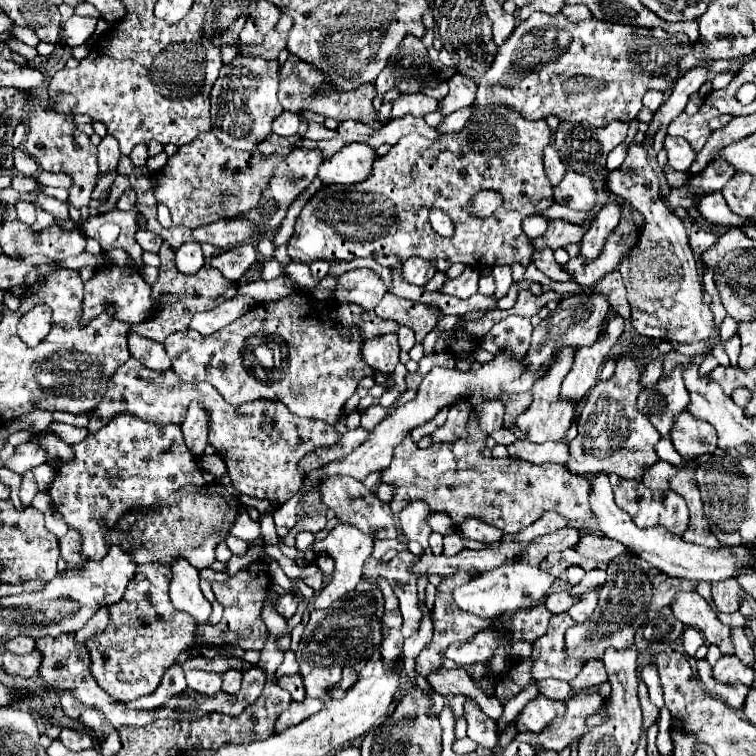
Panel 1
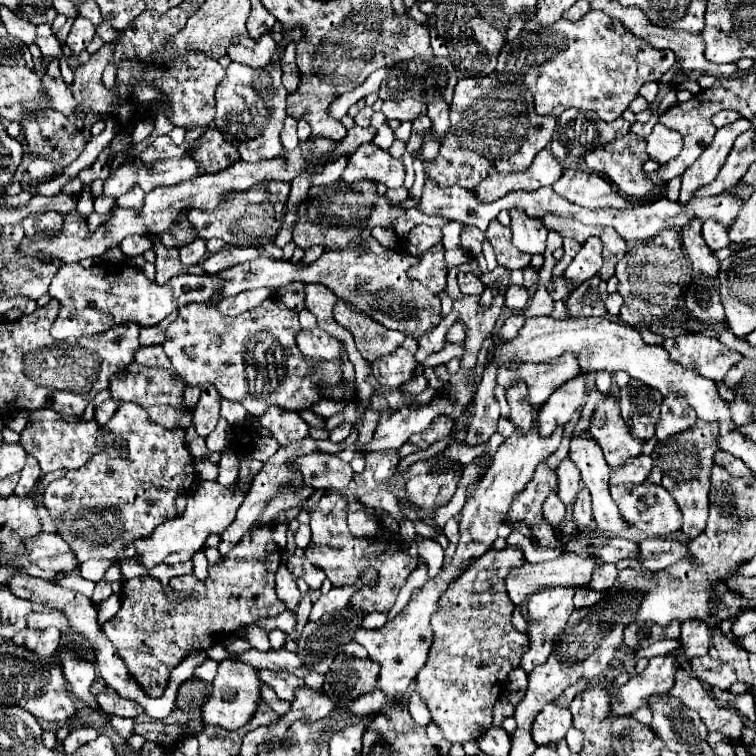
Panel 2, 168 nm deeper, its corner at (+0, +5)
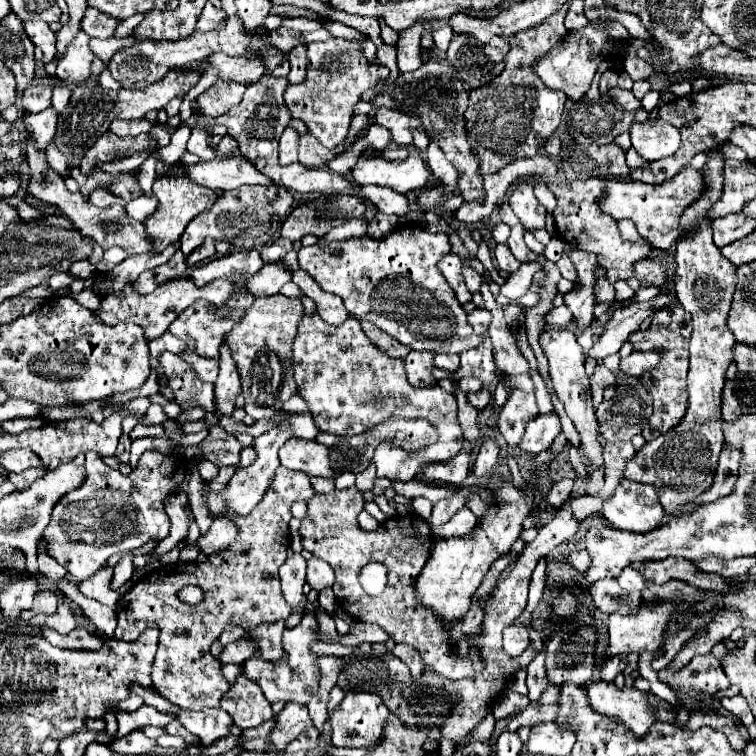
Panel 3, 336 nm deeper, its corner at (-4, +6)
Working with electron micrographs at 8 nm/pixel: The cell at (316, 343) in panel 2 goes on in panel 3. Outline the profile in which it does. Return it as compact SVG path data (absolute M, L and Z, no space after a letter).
M303 314L293 340L293 370L297 394L307 402L315 426L321 432L347 436L361 434L365 426L377 426L391 416L425 418L439 430L439 440L415 452L405 452L391 443L376 447L373 463L378 478L409 482L417 472L433 462L445 462L463 448L463 434L457 420L457 400L451 392L437 388L415 388L407 382L403 358L391 358L375 348L363 334L357 318L347 318L341 326L327 324L319 314Z

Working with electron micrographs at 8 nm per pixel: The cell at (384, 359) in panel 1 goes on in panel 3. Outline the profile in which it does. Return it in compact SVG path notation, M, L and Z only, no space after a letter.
M411 350L405 358L405 370L409 382L415 386L437 386L437 378L431 374L433 370L433 352L417 352Z

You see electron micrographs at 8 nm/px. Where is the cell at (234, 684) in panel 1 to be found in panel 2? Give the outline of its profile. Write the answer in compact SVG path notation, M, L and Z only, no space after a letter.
M235 659L221 661L217 677L213 681L213 695L203 707L203 721L225 727L225 729L239 729L253 717L259 697L261 693L257 685L257 671L253 667Z

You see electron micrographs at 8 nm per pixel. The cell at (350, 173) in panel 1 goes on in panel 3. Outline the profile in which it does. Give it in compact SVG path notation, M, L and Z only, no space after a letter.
M413 150L403 162L389 162L379 152L375 152L371 158L359 158L351 176L359 186L375 184L391 188L399 194L407 194L409 190L421 192L423 188L431 186L427 182L429 166L425 164L419 150Z

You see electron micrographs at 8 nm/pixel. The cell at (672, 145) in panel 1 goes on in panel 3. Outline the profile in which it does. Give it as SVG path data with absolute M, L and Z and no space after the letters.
M657 118L655 122L653 120L633 122L629 128L629 136L631 146L645 160L659 160L673 156L673 152L677 152L681 144L679 130L661 118Z

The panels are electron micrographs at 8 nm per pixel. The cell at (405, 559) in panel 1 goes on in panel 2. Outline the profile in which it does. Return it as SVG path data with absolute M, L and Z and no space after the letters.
M327 493L321 497L317 509L309 511L311 515L311 543L307 547L307 559L321 567L333 585L347 585L361 581L365 569L373 567L377 571L377 587L363 585L355 597L351 599L355 609L363 609L367 613L381 611L387 613L399 595L399 589L405 585L409 573L417 567L417 559L409 557L401 547L395 547L395 541L379 547L379 539L353 539L347 529L347 511L345 511L345 495Z

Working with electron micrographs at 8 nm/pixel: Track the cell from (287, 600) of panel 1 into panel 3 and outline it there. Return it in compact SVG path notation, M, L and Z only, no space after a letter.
M293 554L287 558L287 562L279 568L279 580L281 580L281 592L285 600L297 608L301 606L305 594L305 558L301 554Z

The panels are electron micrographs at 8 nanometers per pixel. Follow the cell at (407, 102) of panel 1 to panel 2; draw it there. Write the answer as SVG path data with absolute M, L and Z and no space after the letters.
M403 99L403 101L385 101L383 103L383 115L387 119L397 121L415 121L417 117L427 113L427 103L417 99Z

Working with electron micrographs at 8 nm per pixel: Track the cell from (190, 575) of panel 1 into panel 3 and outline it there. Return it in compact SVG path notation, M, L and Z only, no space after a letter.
M291 412L291 416L281 422L277 428L265 432L263 436L255 438L255 450L257 450L257 460L249 466L249 468L241 468L233 474L233 478L229 480L227 484L227 492L223 494L211 494L209 492L209 484L205 482L205 492L207 492L207 500L209 500L209 510L215 518L221 518L227 510L225 506L229 508L229 512L235 512L237 514L249 514L263 498L263 494L269 490L269 486L273 484L273 478L275 478L275 470L280 466L280 460L278 456L279 448L281 444L285 444L285 440L289 440L289 436L301 436L301 438L307 438L307 440L313 440L319 432L317 432L317 426L313 424L313 418L309 414L299 414L299 412Z

